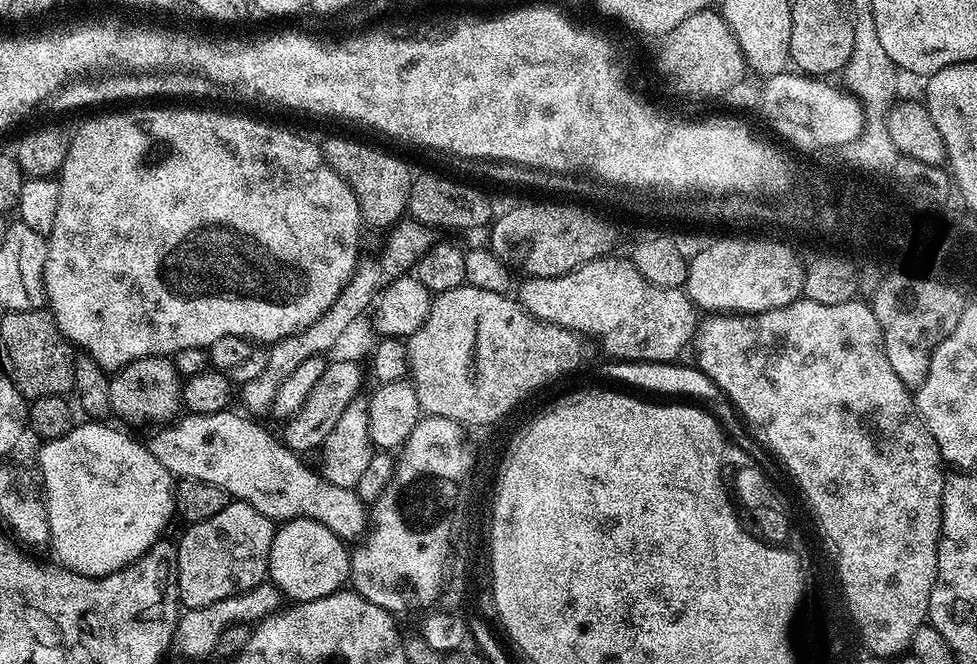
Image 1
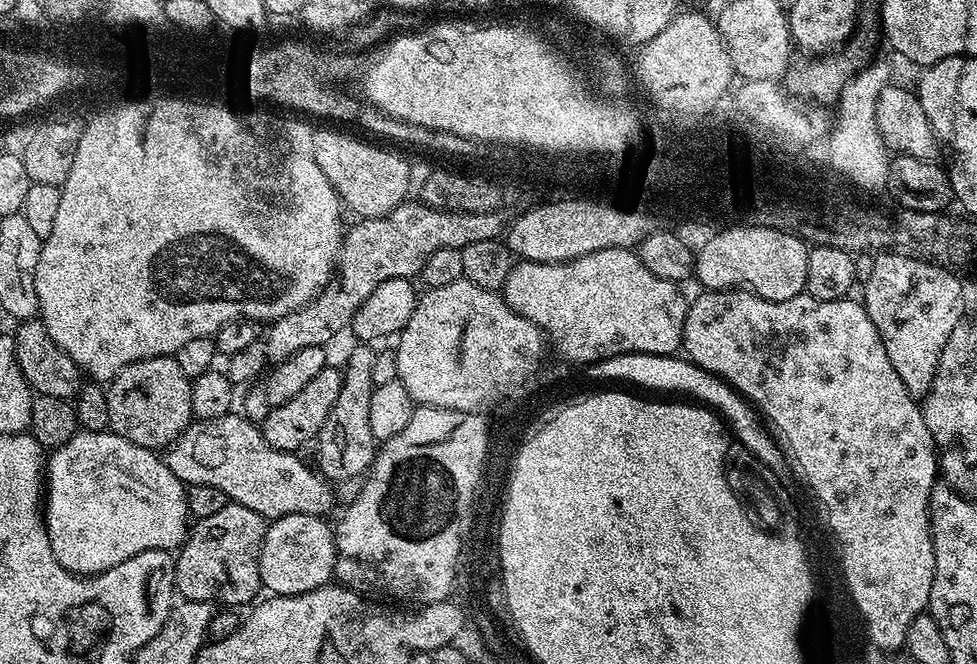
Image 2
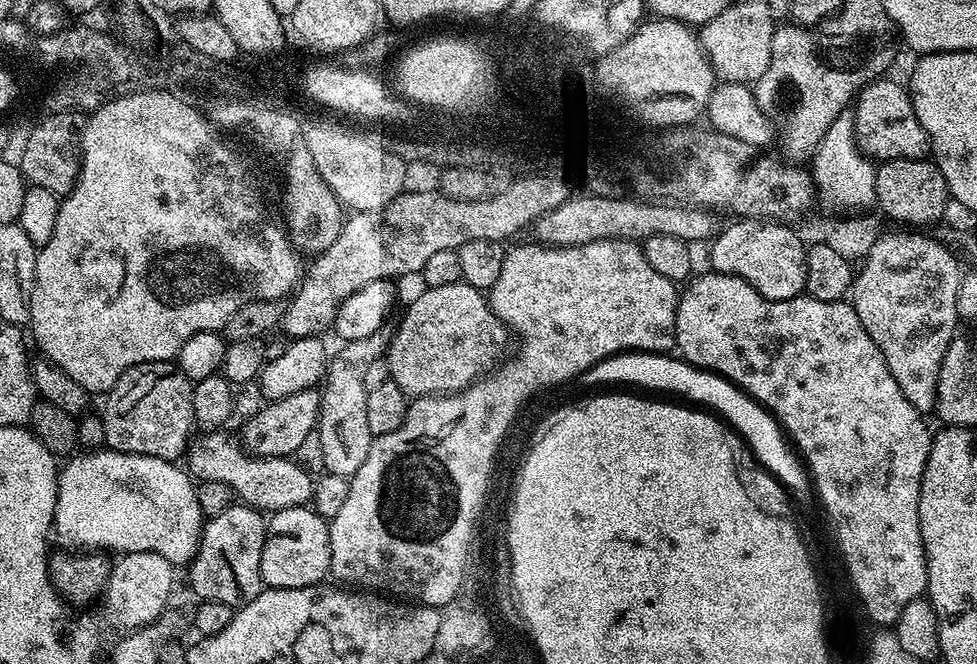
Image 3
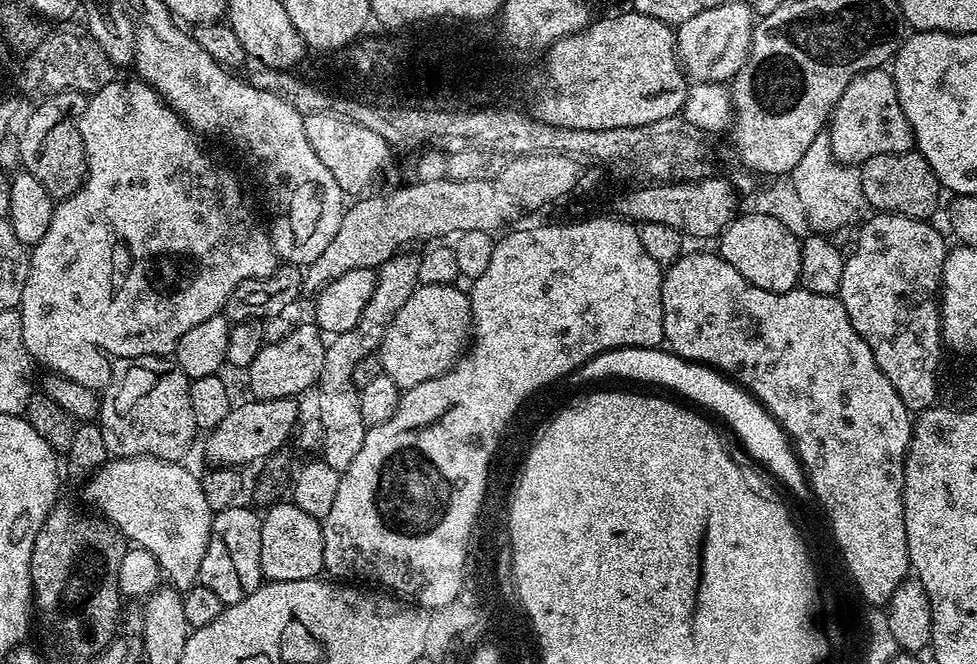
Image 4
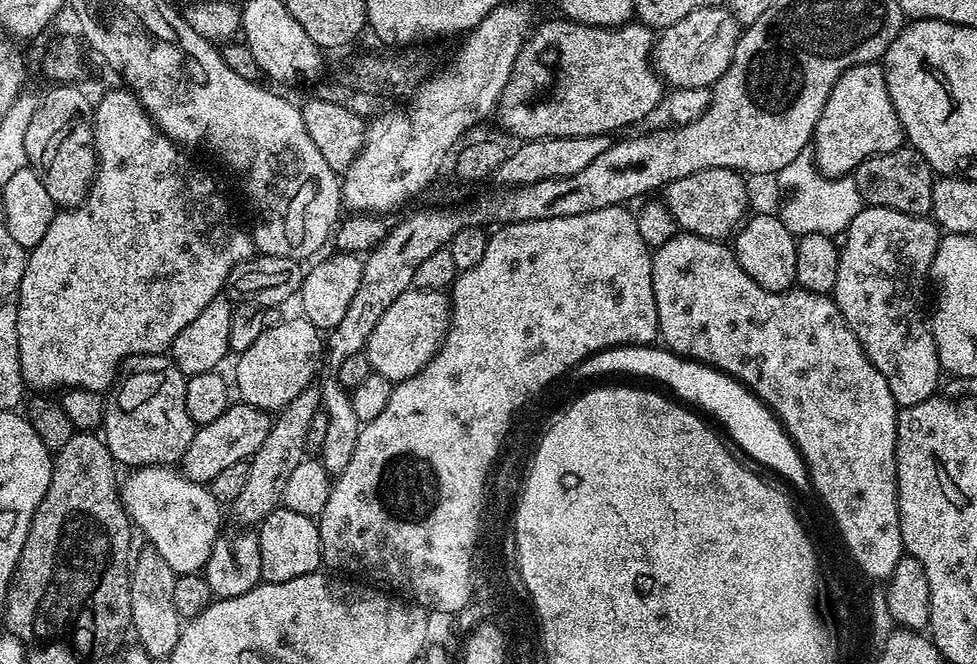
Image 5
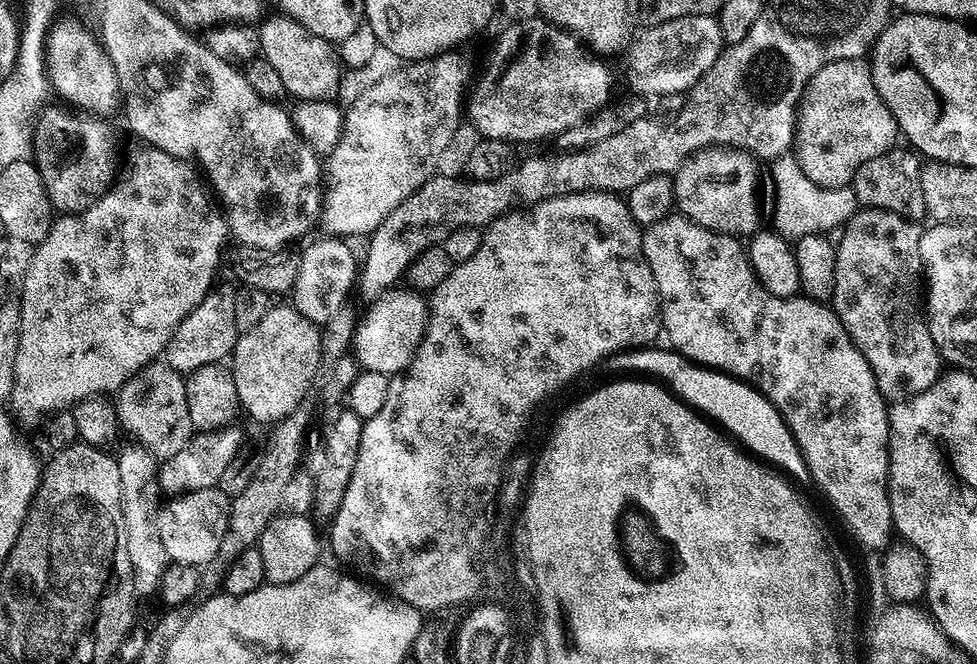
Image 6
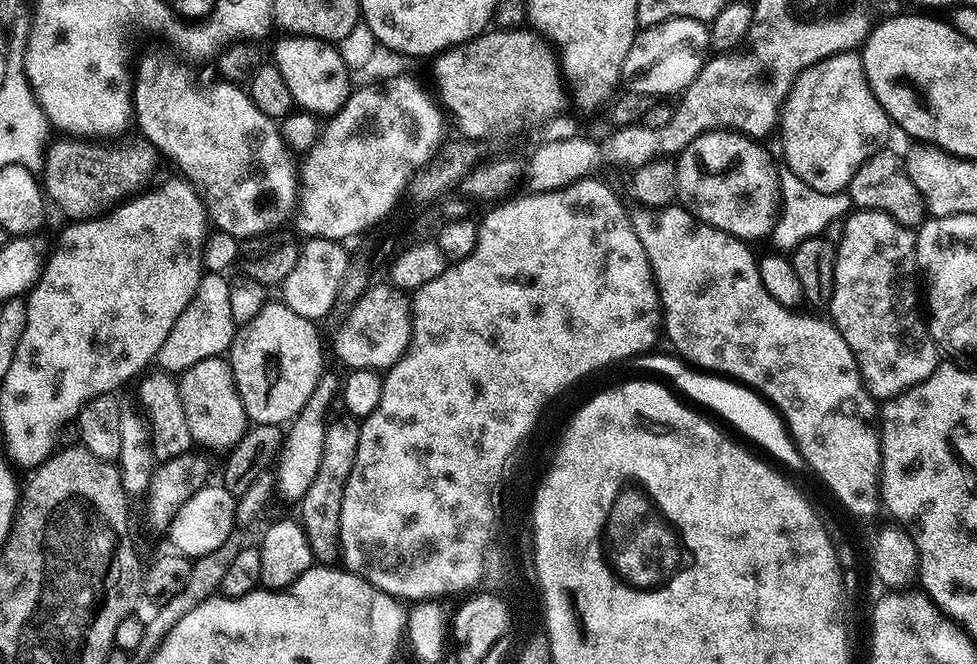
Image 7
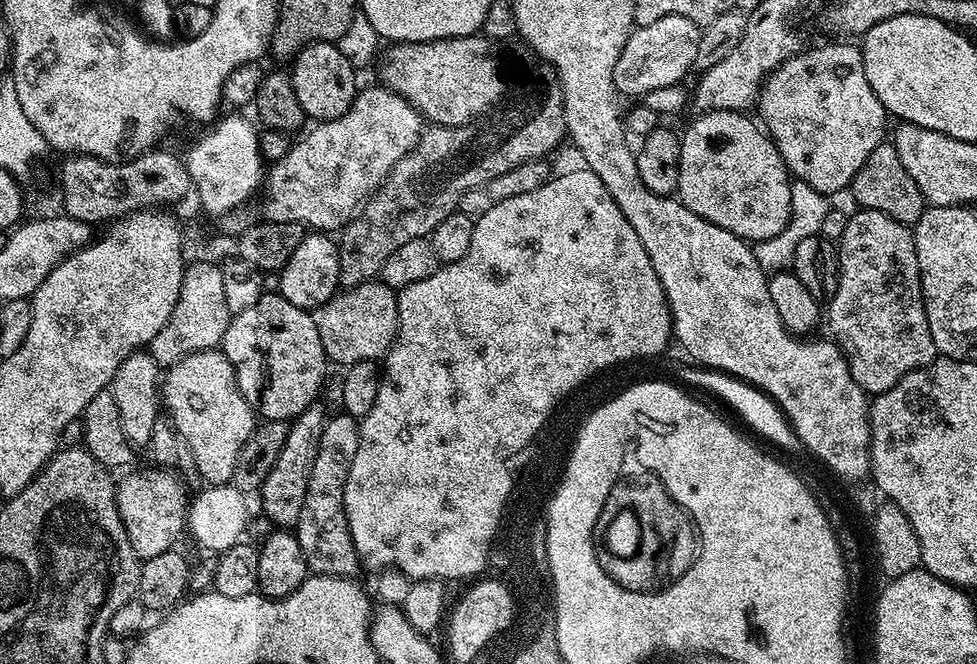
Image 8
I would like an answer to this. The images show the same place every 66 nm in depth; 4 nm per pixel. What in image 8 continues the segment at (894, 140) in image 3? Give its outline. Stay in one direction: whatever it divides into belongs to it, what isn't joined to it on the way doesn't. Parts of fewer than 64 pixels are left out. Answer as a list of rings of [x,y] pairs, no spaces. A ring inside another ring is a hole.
[[[824,44],[791,56],[785,64],[777,66],[760,89],[759,108],[759,119],[782,154],[789,173],[825,194],[840,192],[843,188],[845,191],[851,185],[858,170],[862,170],[862,162],[874,154],[879,144],[885,143],[884,127],[890,121],[889,113],[884,111],[882,102],[878,102],[878,94],[874,94],[866,78],[863,51],[852,44]]]

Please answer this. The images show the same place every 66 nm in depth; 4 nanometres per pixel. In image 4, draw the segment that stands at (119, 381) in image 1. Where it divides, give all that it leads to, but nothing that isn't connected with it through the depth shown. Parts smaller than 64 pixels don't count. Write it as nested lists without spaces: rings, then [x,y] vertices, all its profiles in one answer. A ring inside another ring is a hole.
[[[144,358],[127,365],[128,373],[118,383],[103,389],[100,402],[98,427],[102,430],[102,442],[106,442],[109,457],[127,458],[149,456],[159,460],[183,461],[192,448],[198,429],[194,422],[194,406],[190,406],[190,381],[186,373],[168,358]]]

